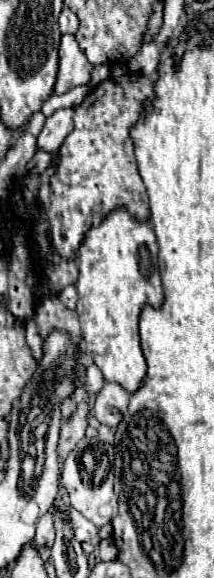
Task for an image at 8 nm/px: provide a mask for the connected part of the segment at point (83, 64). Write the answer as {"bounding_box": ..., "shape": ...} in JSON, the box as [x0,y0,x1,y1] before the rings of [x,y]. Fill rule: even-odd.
{"bounding_box":[55,34,91,94],"shape":[[[65,34],[59,46],[59,74],[55,82],[55,94],[65,94],[75,86],[83,86],[91,80],[91,62],[79,50],[75,36]]]}

